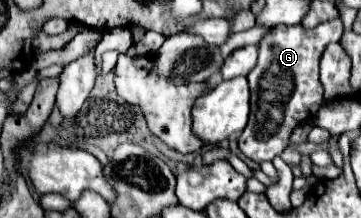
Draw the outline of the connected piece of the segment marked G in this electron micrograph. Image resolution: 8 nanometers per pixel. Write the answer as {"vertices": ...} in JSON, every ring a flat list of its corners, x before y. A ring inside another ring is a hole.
{"vertices":[[340,17,320,23,318,27,314,27,314,31,306,31,302,25,292,25,292,27,278,25,278,27,272,27,270,33,258,43,258,65,248,75,250,119,238,139,238,147,248,159,252,159,256,163,272,161,276,155,280,155,288,147,288,137,290,137,292,129,296,125,300,125,302,121,312,119,318,113,318,109,322,107,322,83,320,83,320,71,318,71,320,57,328,43,340,41,342,31,344,31,344,27,342,27]]}

